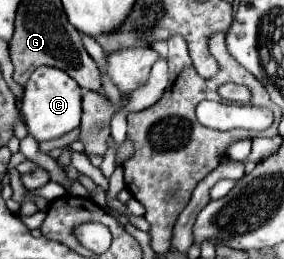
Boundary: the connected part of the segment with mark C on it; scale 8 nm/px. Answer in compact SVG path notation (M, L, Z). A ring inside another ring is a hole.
M37 67L25 85L21 113L27 125L27 133L37 141L49 141L63 137L71 129L79 127L81 119L81 87L65 71L55 67Z

